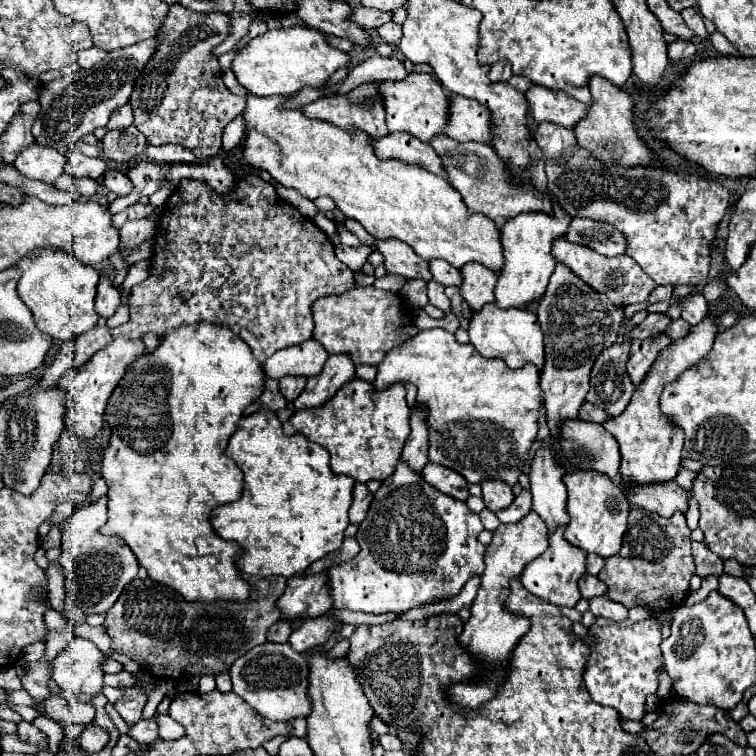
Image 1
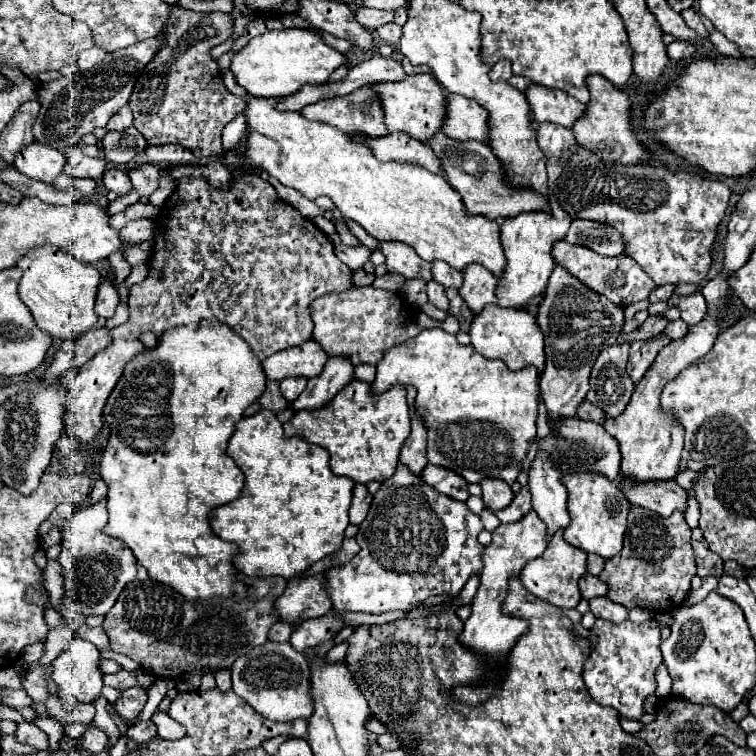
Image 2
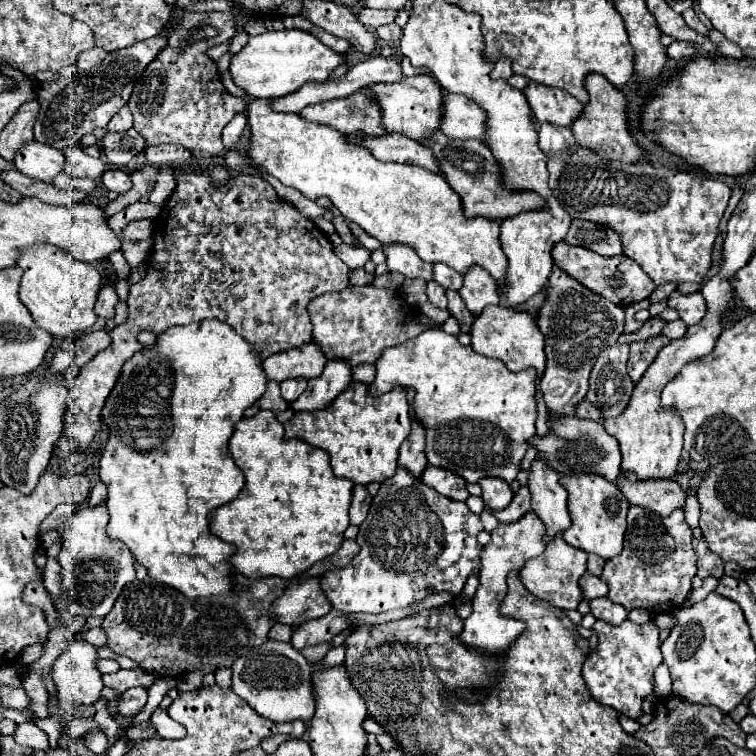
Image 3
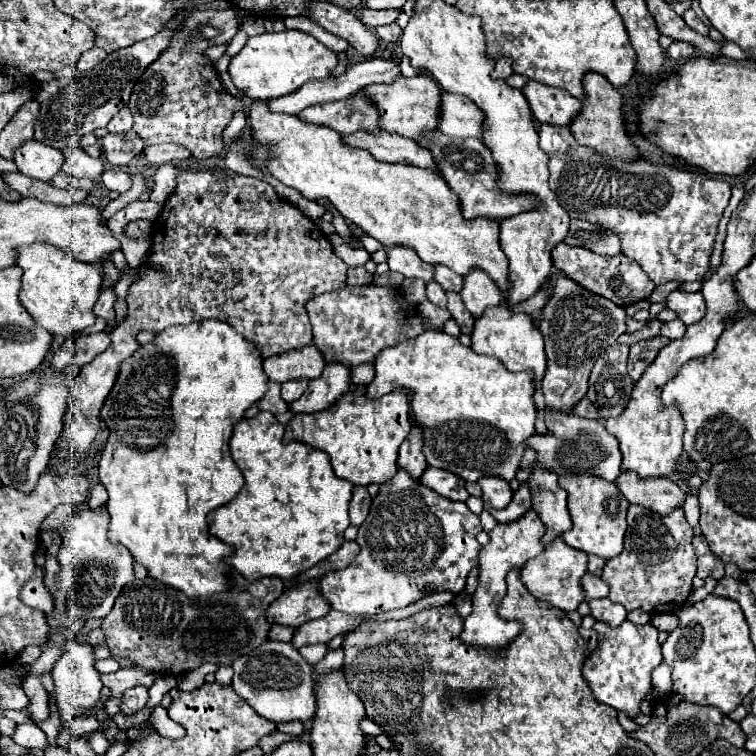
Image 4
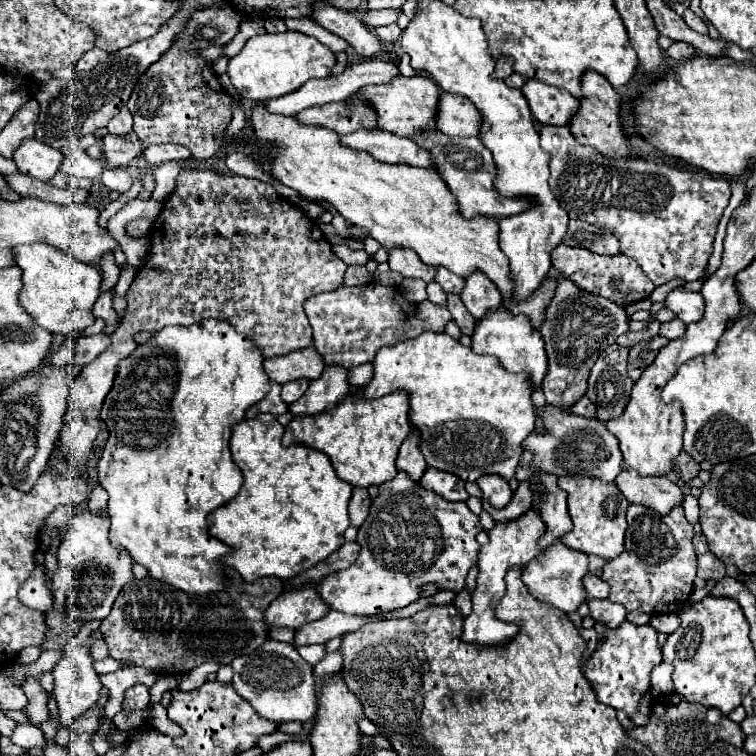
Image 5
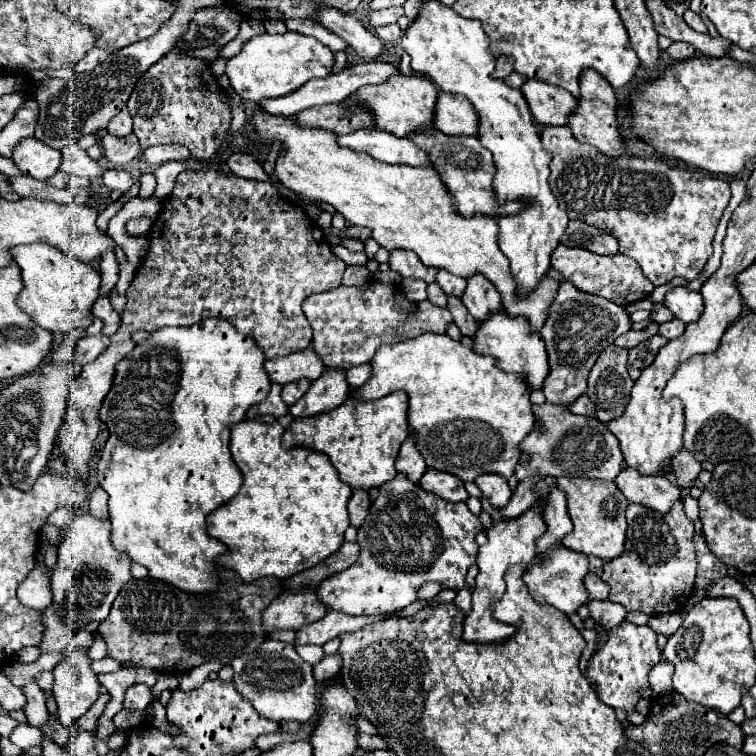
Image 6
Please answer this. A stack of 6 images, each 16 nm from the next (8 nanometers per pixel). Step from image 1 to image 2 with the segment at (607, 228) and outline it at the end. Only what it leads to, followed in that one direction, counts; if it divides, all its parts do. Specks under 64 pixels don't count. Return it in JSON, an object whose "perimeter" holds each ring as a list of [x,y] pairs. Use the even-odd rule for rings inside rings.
{"perimeter":[[[572,220],[572,226],[564,240],[568,240],[570,244],[586,246],[602,256],[620,256],[624,252],[622,236],[614,228],[592,220]]]}

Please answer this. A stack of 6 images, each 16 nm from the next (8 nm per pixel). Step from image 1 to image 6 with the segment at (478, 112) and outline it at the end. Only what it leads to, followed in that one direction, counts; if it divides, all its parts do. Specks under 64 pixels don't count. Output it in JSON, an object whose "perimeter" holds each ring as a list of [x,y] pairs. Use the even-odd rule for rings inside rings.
{"perimeter":[[[440,92],[436,100],[434,128],[448,136],[476,136],[478,118],[474,106],[460,94]]]}

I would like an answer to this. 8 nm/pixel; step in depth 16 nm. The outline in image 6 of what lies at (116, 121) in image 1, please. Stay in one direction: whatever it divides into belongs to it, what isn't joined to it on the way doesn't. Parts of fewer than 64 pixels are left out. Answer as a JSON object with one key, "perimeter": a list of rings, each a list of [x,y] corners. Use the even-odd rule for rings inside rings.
{"perimeter":[[[122,108],[112,120],[110,120],[110,124],[108,124],[108,134],[112,134],[112,136],[116,136],[116,138],[124,138],[124,136],[128,136],[128,134],[132,134],[132,116],[130,116],[130,112],[126,110],[126,108]]]}

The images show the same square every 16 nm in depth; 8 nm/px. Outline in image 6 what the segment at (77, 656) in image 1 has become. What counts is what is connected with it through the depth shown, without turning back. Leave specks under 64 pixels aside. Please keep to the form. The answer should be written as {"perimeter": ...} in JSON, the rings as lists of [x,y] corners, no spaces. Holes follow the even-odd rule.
{"perimeter":[[[70,648],[70,652],[58,662],[58,666],[54,668],[54,698],[56,698],[56,704],[58,704],[58,720],[62,726],[66,726],[70,730],[70,740],[68,744],[64,746],[64,750],[68,754],[74,754],[74,734],[76,734],[76,724],[80,720],[80,716],[86,714],[86,710],[96,702],[98,698],[98,688],[100,688],[100,682],[94,674],[94,670],[90,668],[90,658],[88,658],[88,652],[86,650],[80,650],[80,648]],[[72,652],[82,652],[84,656],[80,658],[80,662],[70,662],[68,656]]]}

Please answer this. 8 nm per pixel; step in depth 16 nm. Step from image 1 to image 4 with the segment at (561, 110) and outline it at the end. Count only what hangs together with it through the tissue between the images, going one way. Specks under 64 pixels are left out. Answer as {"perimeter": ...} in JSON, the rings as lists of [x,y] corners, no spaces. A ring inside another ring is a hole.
{"perimeter":[[[530,80],[522,88],[522,92],[530,104],[534,118],[542,124],[568,126],[572,118],[580,112],[580,100],[576,100],[574,96],[570,96],[570,92],[564,92],[562,88],[552,88]]]}

